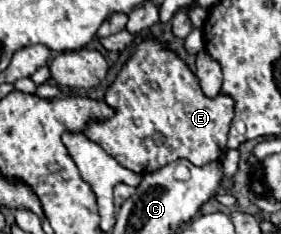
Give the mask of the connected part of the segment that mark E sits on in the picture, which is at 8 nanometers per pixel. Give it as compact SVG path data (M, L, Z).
M153 35L137 43L133 55L105 91L103 101L117 109L115 117L105 121L89 119L83 133L99 143L119 165L139 175L153 173L177 159L189 159L193 165L219 159L235 117L235 101L225 93L213 99L207 97L187 63Z

